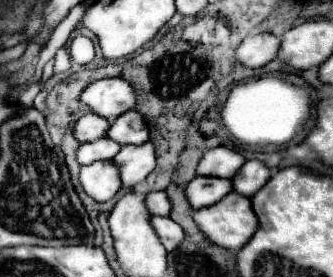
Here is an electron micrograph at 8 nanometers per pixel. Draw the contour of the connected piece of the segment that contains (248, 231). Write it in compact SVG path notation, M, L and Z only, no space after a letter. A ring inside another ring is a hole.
M236 191L210 207L194 211L194 221L210 241L232 251L242 249L258 229L258 217L250 197Z

